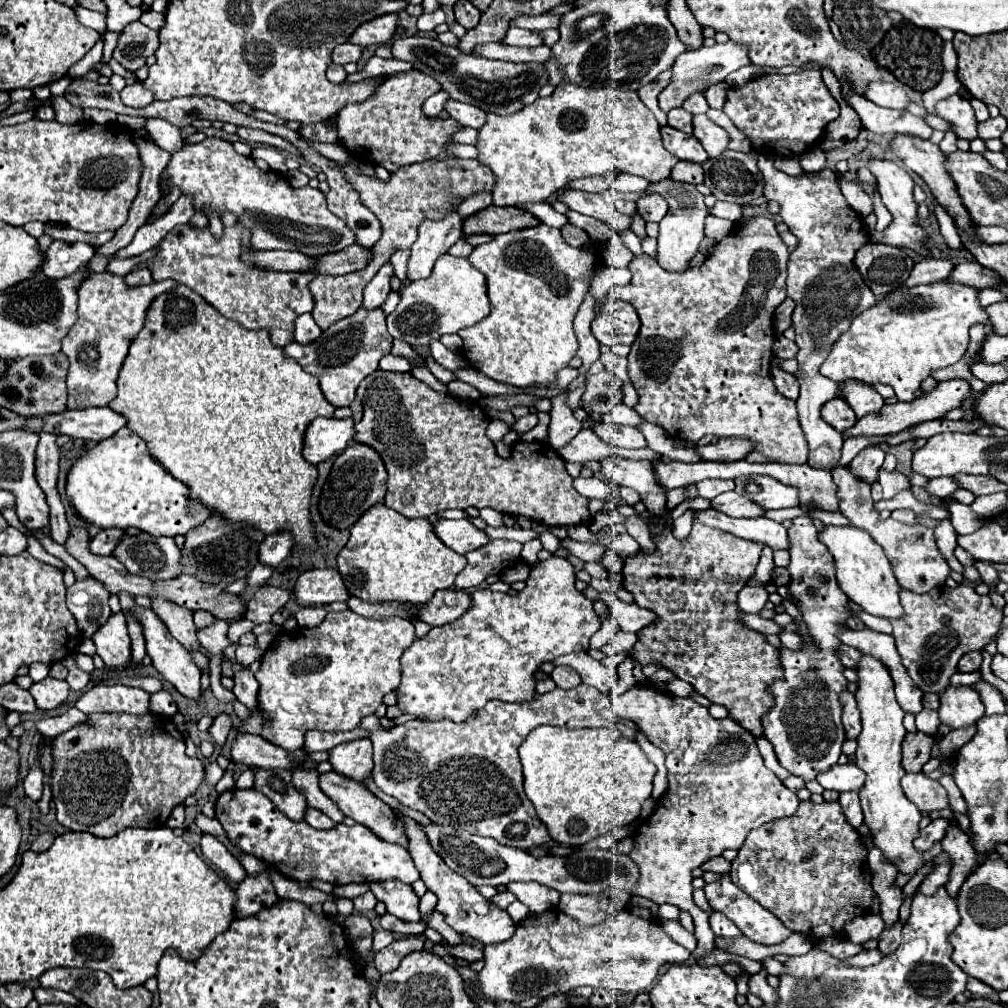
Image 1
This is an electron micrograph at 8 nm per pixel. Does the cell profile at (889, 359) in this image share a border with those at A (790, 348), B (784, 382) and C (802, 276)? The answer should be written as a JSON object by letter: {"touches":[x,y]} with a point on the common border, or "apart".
{"A":"apart","B":"apart","C":{"touches":[835,341]}}

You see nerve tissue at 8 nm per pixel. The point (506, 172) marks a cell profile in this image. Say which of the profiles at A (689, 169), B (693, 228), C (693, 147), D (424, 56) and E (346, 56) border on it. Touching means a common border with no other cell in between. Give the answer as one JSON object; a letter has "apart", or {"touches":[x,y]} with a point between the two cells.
{"A":{"touches":[672,168]},"B":{"touches":[659,179]},"C":{"touches":[665,147]},"D":{"touches":[514,112]},"E":"apart"}

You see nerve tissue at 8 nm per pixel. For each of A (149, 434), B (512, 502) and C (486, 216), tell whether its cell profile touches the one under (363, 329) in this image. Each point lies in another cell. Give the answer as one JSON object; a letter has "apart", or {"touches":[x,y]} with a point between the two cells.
{"A":{"touches":[311,374]},"B":{"touches":[361,381]},"C":"apart"}

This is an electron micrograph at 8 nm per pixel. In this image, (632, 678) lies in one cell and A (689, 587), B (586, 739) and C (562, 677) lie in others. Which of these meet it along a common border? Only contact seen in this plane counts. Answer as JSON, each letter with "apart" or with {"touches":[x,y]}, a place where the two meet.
{"A":{"touches":[635,659]},"B":"apart","C":"apart"}

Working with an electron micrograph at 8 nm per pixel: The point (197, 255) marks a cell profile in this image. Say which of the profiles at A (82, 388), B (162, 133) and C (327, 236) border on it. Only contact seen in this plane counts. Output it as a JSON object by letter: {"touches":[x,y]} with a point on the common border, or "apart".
{"A":{"touches":[164,279]},"B":"apart","C":{"touches":[249,230]}}

